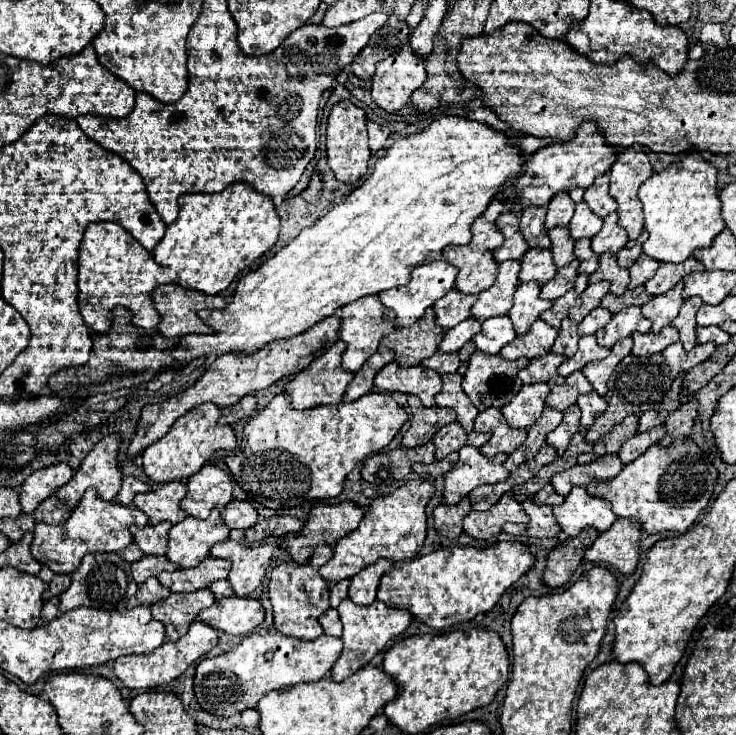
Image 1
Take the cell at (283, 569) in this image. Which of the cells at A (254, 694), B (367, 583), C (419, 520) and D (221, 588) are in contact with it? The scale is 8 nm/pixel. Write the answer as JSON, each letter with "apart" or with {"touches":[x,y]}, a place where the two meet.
{"A":{"touches":[298,637]},"B":"apart","C":{"touches":[323,565]},"D":"apart"}

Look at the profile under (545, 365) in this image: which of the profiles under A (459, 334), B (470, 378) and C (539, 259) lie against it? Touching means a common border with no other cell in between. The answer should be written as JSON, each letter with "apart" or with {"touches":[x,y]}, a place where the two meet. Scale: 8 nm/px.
{"A":"apart","B":{"touches":[519,372]},"C":"apart"}

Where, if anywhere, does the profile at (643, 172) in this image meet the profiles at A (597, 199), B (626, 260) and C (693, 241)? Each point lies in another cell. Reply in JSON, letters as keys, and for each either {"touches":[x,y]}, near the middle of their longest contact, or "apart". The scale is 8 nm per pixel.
{"A":{"touches":[610,193]},"B":{"touches":[637,236]},"C":{"touches":[641,200]}}

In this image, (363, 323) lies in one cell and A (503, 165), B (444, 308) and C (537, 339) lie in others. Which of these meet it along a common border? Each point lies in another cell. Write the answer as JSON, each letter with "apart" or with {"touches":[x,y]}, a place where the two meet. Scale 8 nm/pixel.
{"A":{"touches":[356,300]},"B":"apart","C":"apart"}

